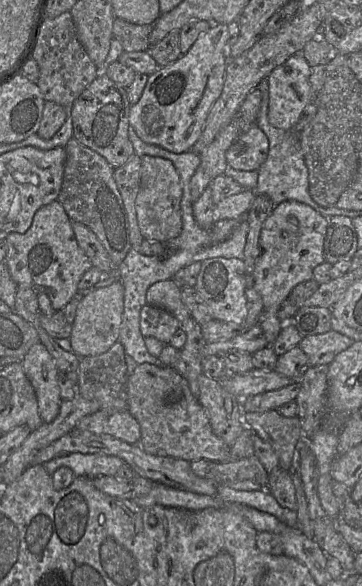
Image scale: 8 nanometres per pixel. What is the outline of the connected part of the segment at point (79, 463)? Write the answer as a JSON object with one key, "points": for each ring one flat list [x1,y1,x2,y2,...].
{"points":[[71,453,47,461,43,466,51,476,60,467,70,468,75,477,114,476,125,463,118,457,104,454]]}

